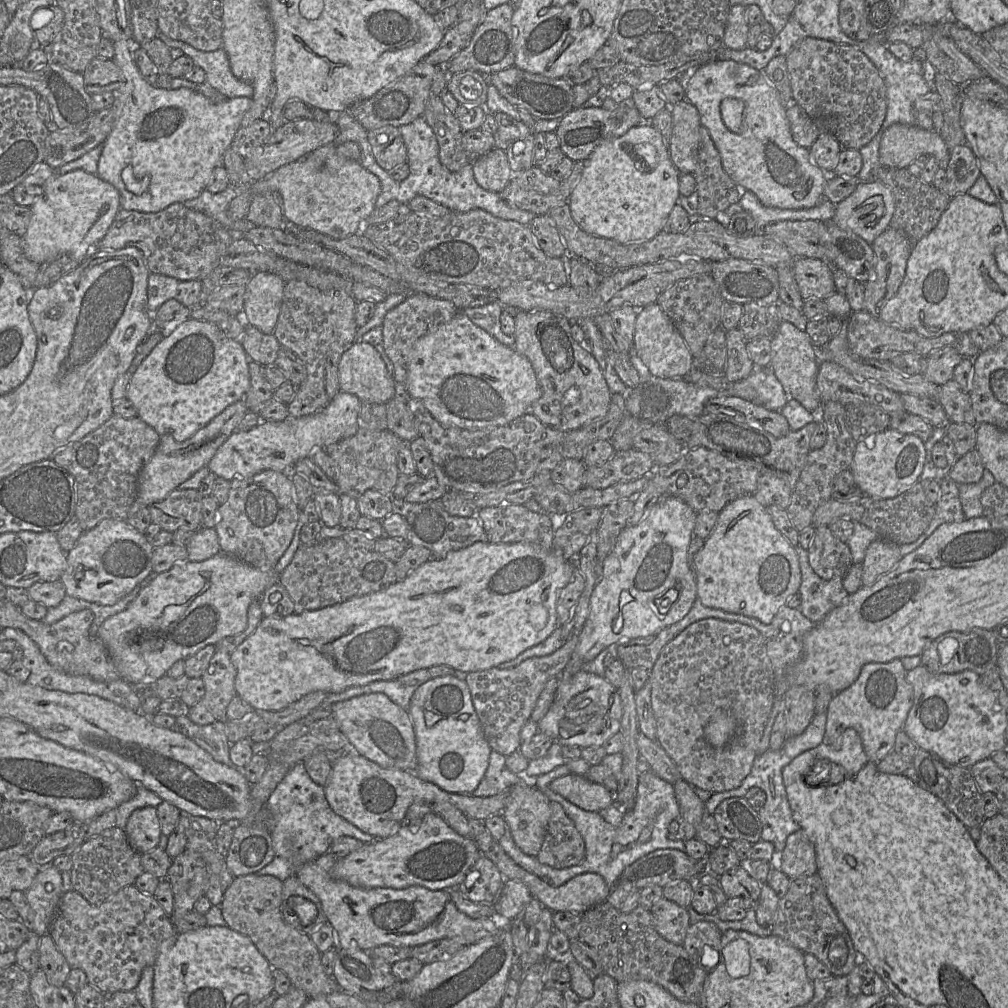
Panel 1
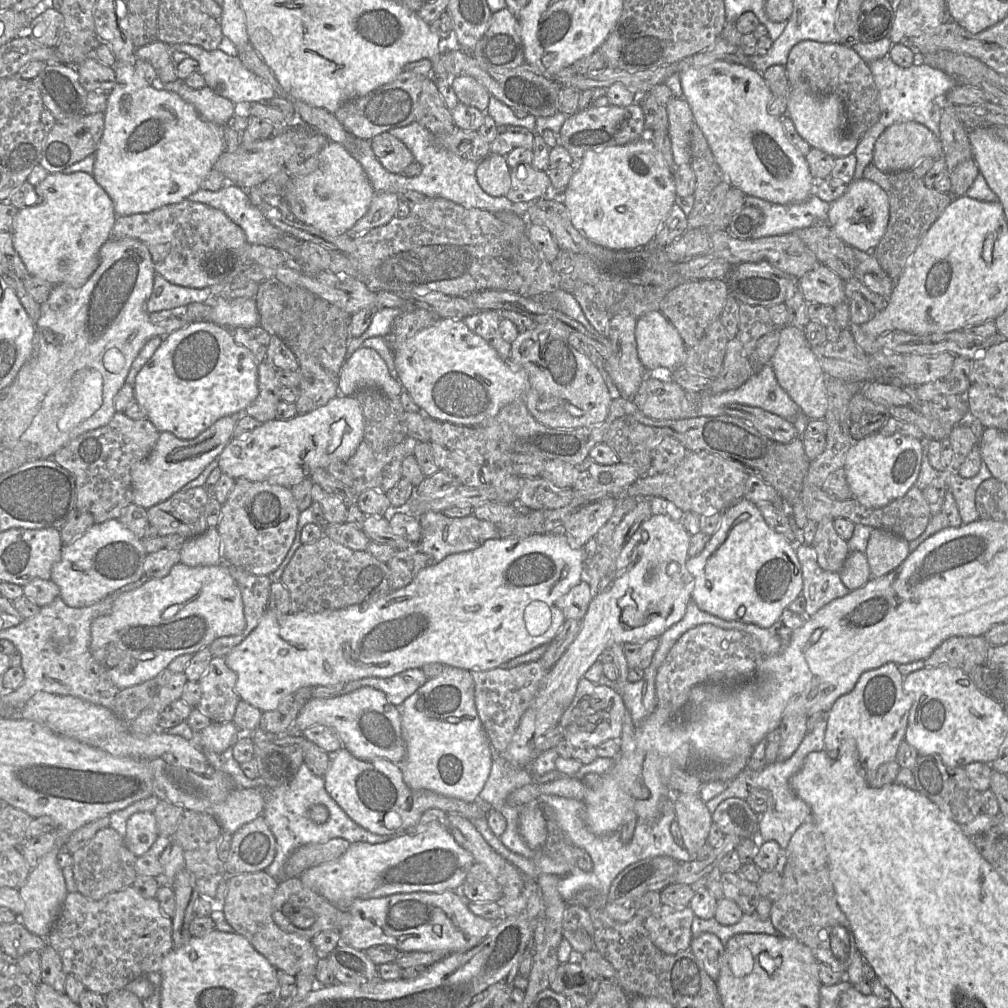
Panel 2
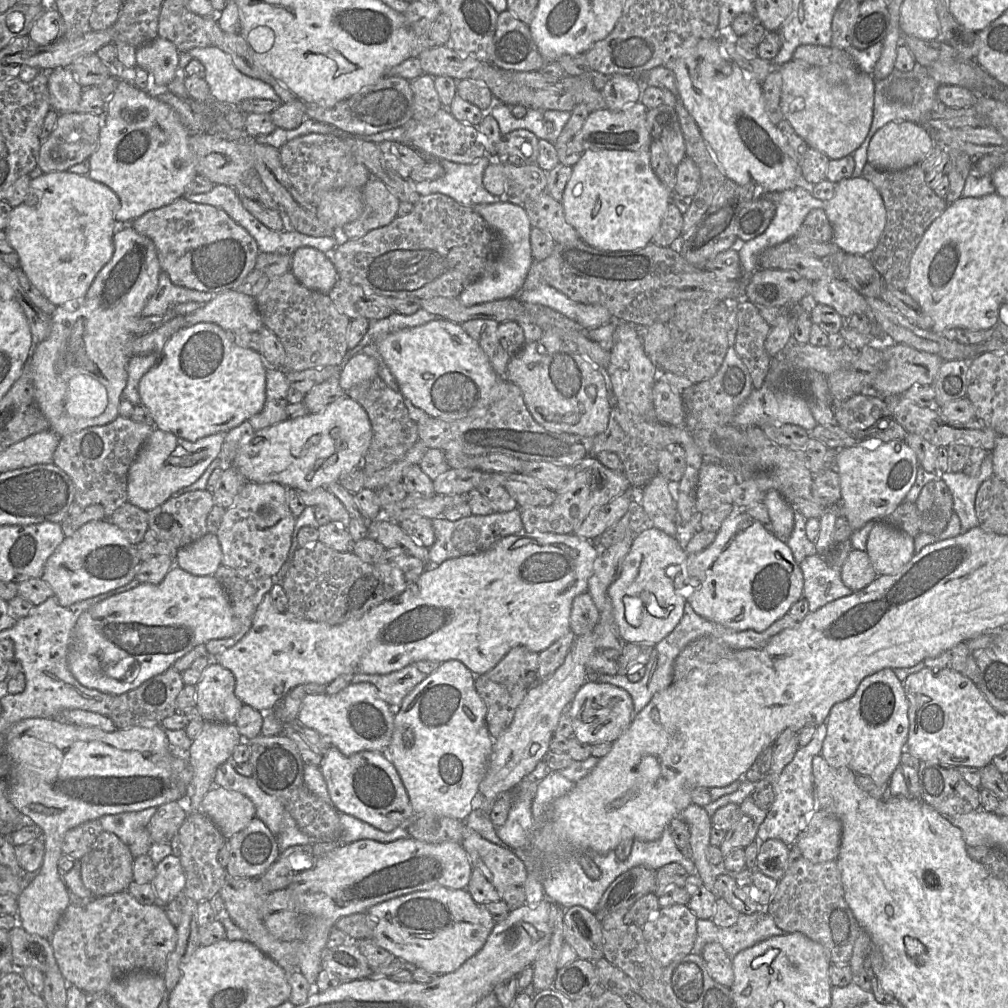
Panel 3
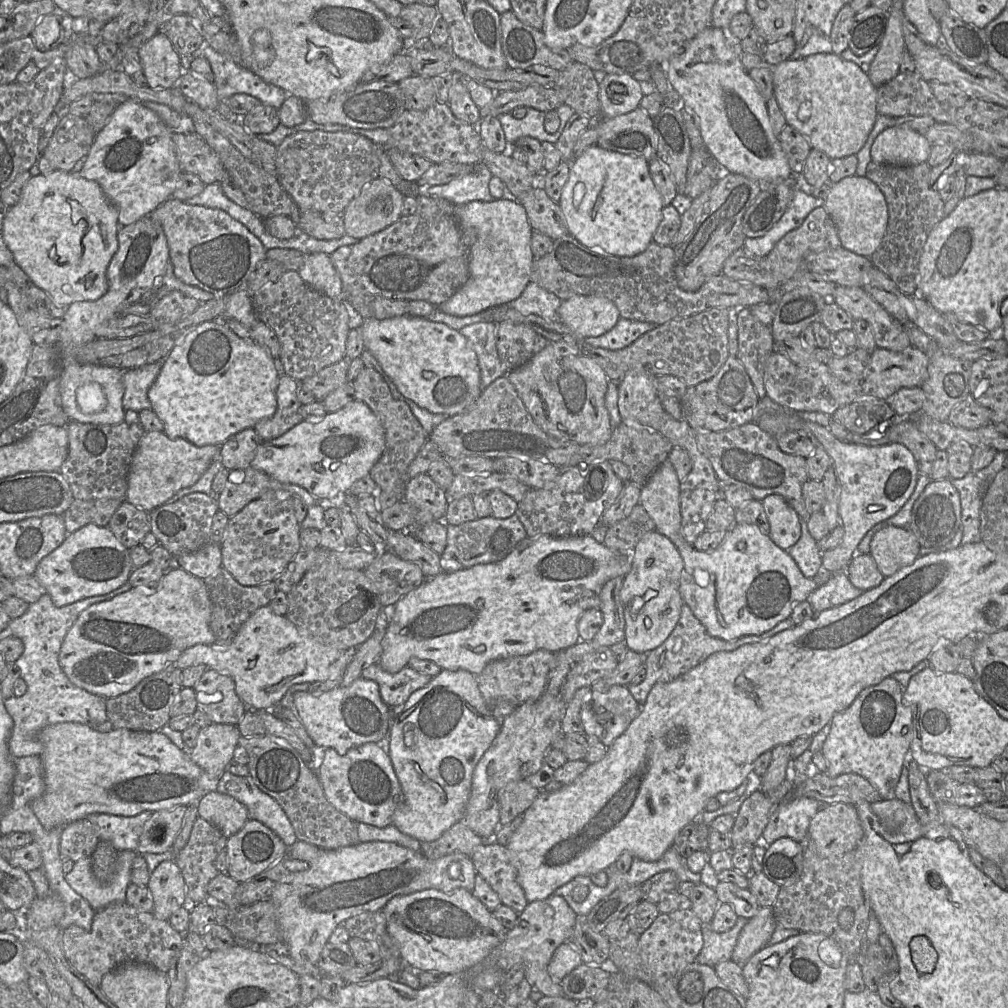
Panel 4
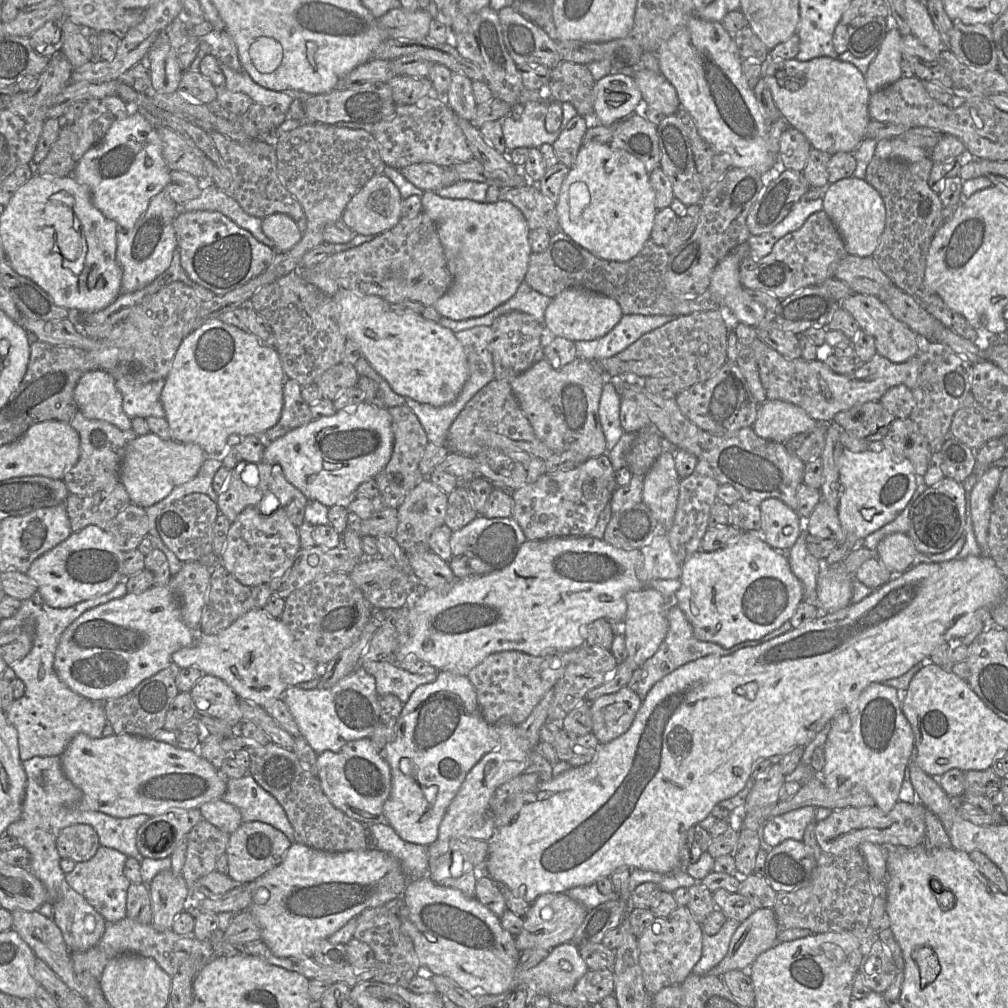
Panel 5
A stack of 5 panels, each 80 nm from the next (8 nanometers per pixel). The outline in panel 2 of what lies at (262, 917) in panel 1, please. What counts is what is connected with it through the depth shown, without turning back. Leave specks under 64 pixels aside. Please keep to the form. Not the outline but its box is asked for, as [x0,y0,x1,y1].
[222,871,319,977]

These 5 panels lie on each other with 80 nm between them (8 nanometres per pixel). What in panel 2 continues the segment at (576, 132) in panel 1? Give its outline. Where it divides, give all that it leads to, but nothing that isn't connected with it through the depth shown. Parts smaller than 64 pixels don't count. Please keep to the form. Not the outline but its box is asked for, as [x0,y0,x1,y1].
[559,103,645,162]

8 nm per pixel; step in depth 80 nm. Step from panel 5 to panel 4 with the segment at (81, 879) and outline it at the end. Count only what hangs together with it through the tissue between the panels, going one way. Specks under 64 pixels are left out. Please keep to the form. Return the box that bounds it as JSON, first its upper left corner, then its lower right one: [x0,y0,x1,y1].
[64,850,137,912]

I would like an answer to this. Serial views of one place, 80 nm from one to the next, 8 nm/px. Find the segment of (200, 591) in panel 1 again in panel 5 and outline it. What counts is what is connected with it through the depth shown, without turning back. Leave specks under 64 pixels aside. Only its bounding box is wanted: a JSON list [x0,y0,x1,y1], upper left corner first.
[54,585,197,703]

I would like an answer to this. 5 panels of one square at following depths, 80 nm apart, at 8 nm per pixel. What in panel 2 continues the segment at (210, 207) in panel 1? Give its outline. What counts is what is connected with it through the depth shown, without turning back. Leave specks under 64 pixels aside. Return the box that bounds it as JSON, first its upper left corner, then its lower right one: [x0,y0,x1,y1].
[187,184,284,247]

